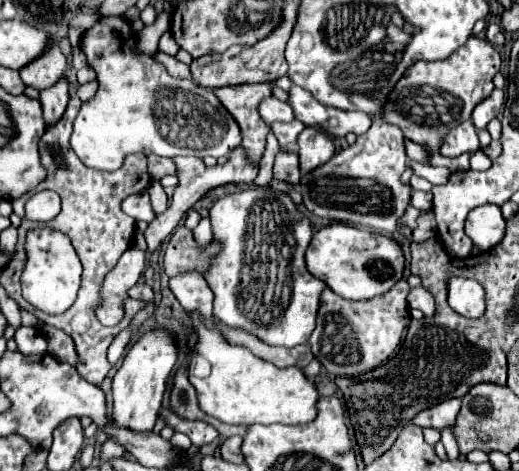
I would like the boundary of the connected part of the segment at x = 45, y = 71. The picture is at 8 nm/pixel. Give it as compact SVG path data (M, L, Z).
M55 39L55 49L51 49L51 53L45 53L43 57L39 57L39 61L33 61L33 65L27 65L27 69L19 71L25 85L43 91L43 89L53 87L59 79L65 77L67 59L59 51L57 41L59 39Z

